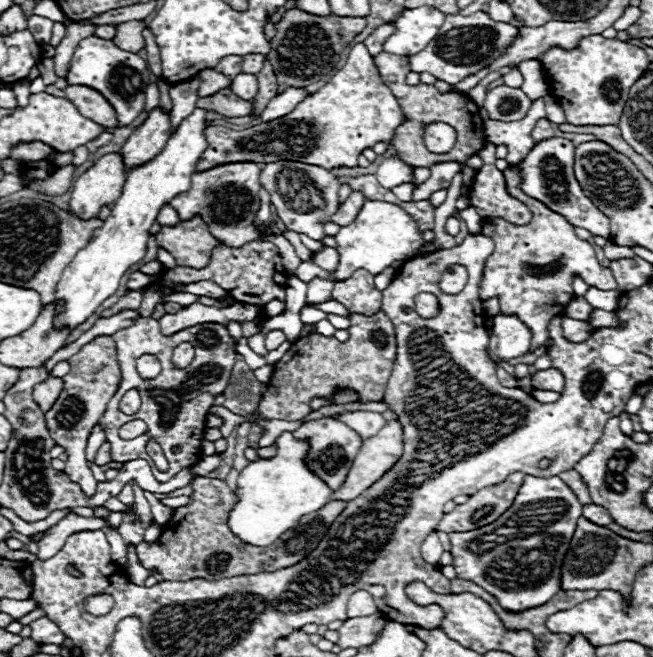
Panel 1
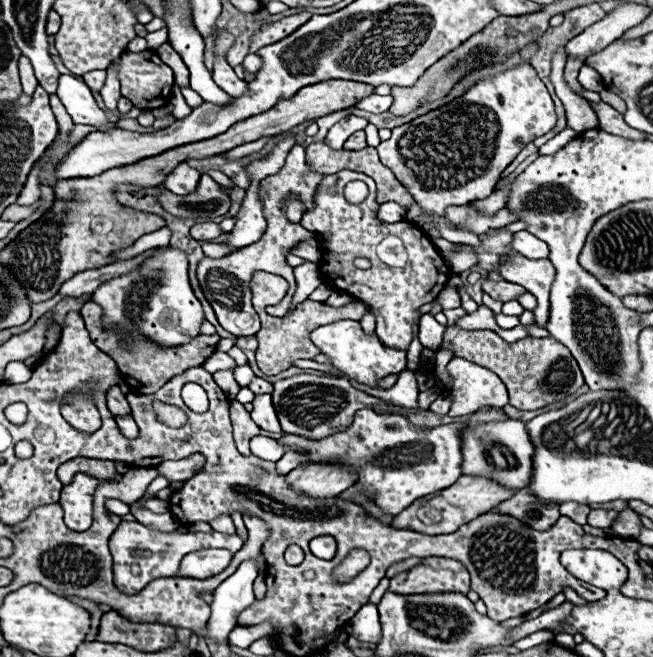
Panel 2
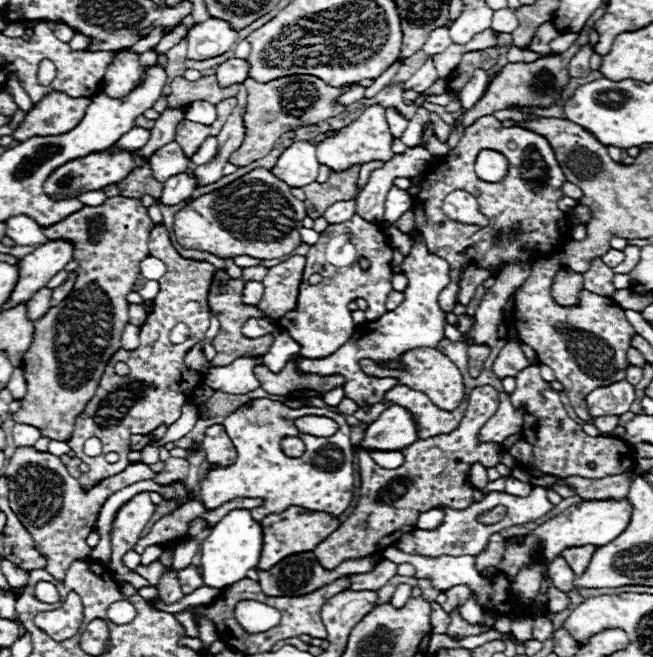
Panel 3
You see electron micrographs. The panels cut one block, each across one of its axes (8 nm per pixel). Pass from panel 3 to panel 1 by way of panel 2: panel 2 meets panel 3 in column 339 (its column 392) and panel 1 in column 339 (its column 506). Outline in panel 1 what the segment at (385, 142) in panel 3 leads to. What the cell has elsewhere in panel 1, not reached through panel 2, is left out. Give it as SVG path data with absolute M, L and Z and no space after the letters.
M356 44L342 70L338 70L318 92L310 94L300 106L296 106L290 114L284 118L276 118L272 122L262 122L254 128L248 130L230 130L224 126L208 126L206 128L206 138L208 138L208 148L202 154L200 162L196 164L196 172L210 170L220 164L228 162L256 162L256 164L266 164L266 162L278 162L278 160L296 160L296 162L306 162L314 166L322 166L326 170L338 168L338 166L358 166L358 154L364 148L372 148L376 142L390 142L396 128L406 120L398 100L390 92L390 88L384 84L372 56L364 48L364 44Z

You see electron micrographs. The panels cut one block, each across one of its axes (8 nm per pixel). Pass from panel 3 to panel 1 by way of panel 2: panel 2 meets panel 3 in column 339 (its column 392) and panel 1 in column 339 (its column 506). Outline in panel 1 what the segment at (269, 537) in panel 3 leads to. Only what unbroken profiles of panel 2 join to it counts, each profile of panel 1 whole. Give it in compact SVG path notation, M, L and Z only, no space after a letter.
M390 420L376 436L368 438L368 440L362 444L362 448L360 448L356 460L352 462L352 468L350 468L350 472L348 472L344 484L332 494L332 500L350 502L350 500L358 498L364 490L368 490L376 480L380 480L380 478L400 460L400 456L404 454L404 440L402 440L402 434L404 434L402 424L400 424L398 420Z

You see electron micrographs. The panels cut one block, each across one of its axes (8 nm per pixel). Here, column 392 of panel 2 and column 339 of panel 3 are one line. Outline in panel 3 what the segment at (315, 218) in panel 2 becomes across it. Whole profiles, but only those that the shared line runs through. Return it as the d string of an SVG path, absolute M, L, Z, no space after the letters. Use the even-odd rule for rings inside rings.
M354 214L350 220L340 224L330 224L324 232L320 232L320 240L310 246L306 254L306 266L300 282L298 292L298 304L294 310L286 312L282 318L276 320L276 326L286 330L296 342L300 342L300 356L304 358L326 358L334 354L340 346L344 346L354 331L355 324L352 312L348 310L348 304L356 298L364 298L368 302L366 318L376 320L382 314L386 314L386 298L392 292L392 258L393 249L387 244L386 234L378 224L362 220L358 214ZM346 234L348 240L356 246L358 256L368 258L370 268L362 268L358 260L346 268L336 268L324 260L324 248L332 236ZM318 272L322 276L322 282L316 286L308 284L310 274Z

